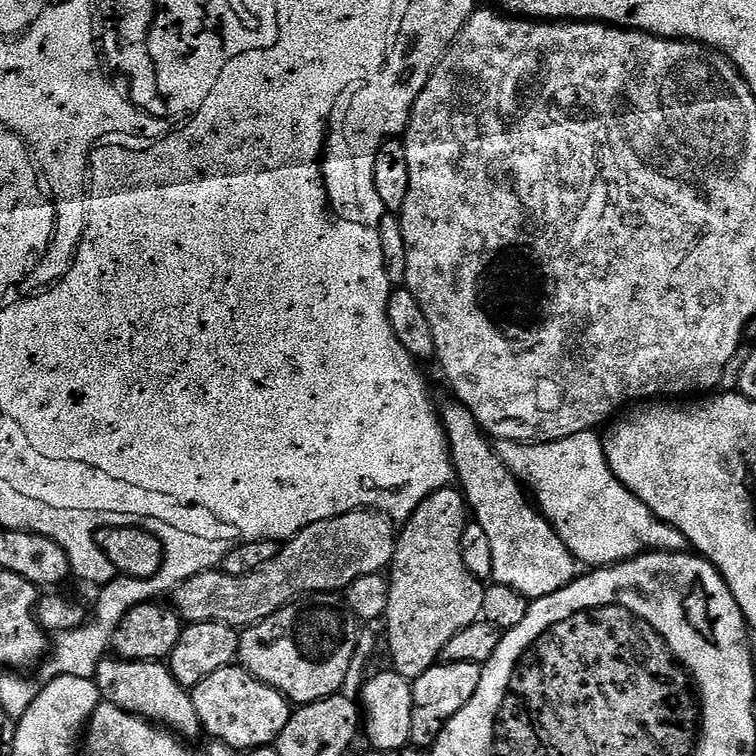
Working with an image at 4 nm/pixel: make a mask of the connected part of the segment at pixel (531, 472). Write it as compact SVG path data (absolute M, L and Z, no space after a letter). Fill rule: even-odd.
M595 431L545 444L502 440L495 445L504 465L526 485L541 516L584 566L607 566L646 552L683 552L689 542L679 528L662 522L610 470L604 441Z

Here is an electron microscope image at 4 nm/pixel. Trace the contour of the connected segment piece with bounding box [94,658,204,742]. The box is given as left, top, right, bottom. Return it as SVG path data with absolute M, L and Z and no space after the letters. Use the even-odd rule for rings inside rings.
M105 658L98 666L94 679L103 703L113 704L132 716L140 716L185 742L193 742L202 736L204 727L198 718L198 710L194 710L192 693L180 685L178 678L174 678L167 663L159 660Z

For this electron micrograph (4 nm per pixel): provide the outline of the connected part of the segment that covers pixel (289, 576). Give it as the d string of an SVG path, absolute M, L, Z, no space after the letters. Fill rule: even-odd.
M361 510L359 512L347 512L338 518L326 518L313 524L308 524L296 536L287 541L281 547L280 553L266 566L254 570L245 576L231 576L222 570L203 572L186 582L176 585L171 593L171 603L180 613L181 621L188 624L198 622L218 622L228 624L237 630L249 628L251 624L262 622L270 618L278 610L282 610L288 604L295 604L301 598L312 598L315 592L320 594L332 594L339 590L347 590L358 578L375 572L383 573L392 563L392 555L396 549L397 529L393 523L380 512Z

